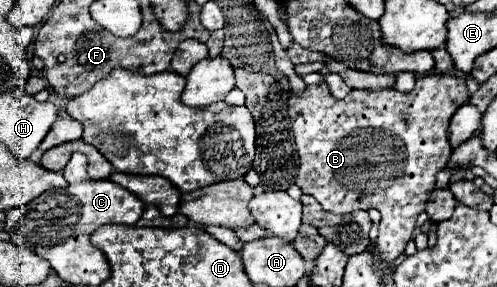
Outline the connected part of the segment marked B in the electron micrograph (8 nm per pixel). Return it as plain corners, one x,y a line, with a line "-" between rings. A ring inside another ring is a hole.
438,72
418,76
414,90
406,94
394,88
384,88
376,92
352,90
348,98
334,100
324,82
308,86
302,96
290,96
288,100
290,128
300,156
296,184
302,188
304,194
314,196
326,212
346,214
360,208
378,208
382,214
378,250
384,264
390,264
400,252
404,252
416,228
416,218
420,212
424,212
428,194
436,186
436,174
450,160
452,146
448,144
446,128
456,108
466,100
468,94
464,78

